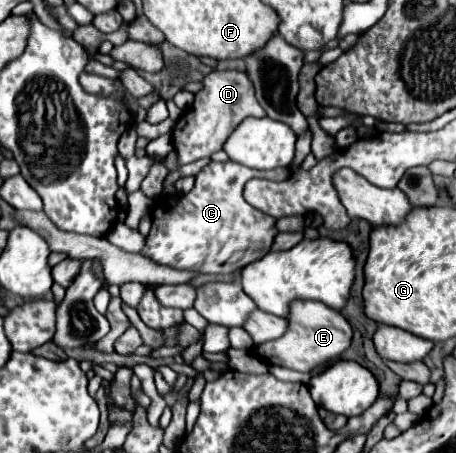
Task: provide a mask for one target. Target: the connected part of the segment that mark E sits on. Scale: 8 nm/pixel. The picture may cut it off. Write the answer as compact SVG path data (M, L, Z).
M294 302L290 306L288 322L290 326L282 338L256 346L252 354L266 360L268 364L286 366L298 372L314 372L322 368L328 360L338 358L352 344L354 330L350 322L340 312L330 310L328 306L322 306L320 302Z

